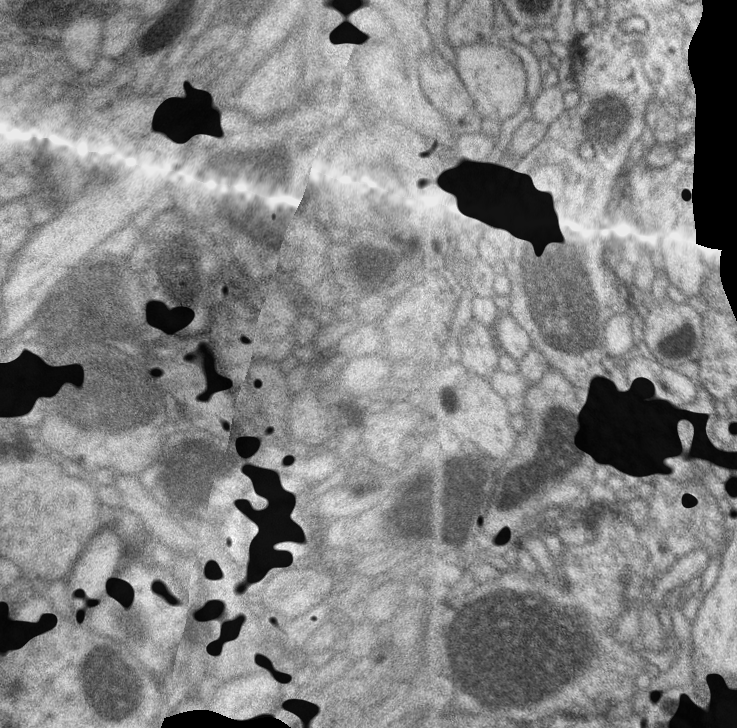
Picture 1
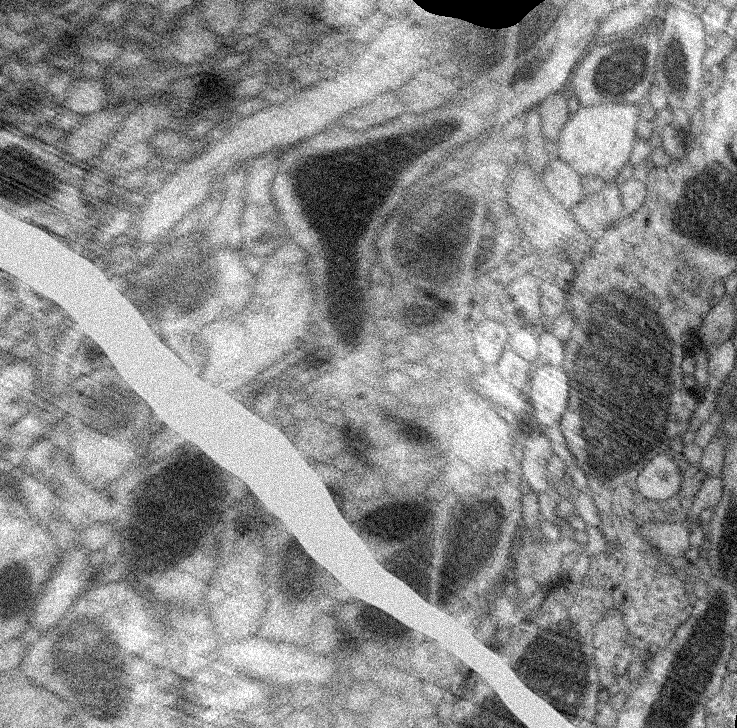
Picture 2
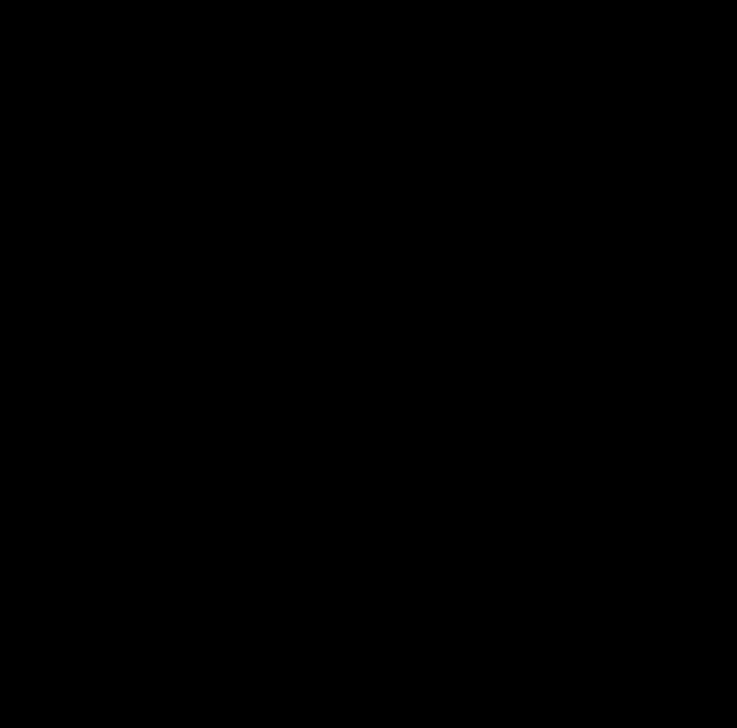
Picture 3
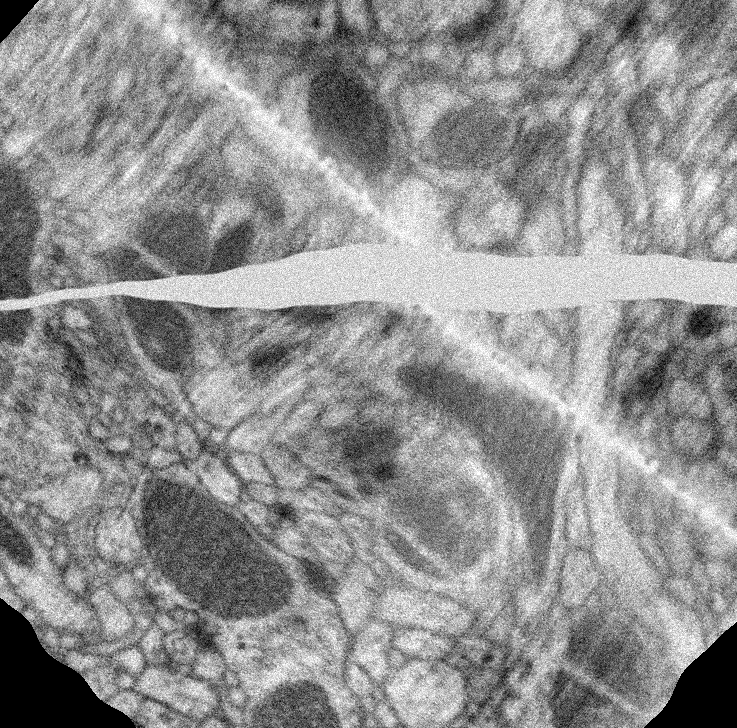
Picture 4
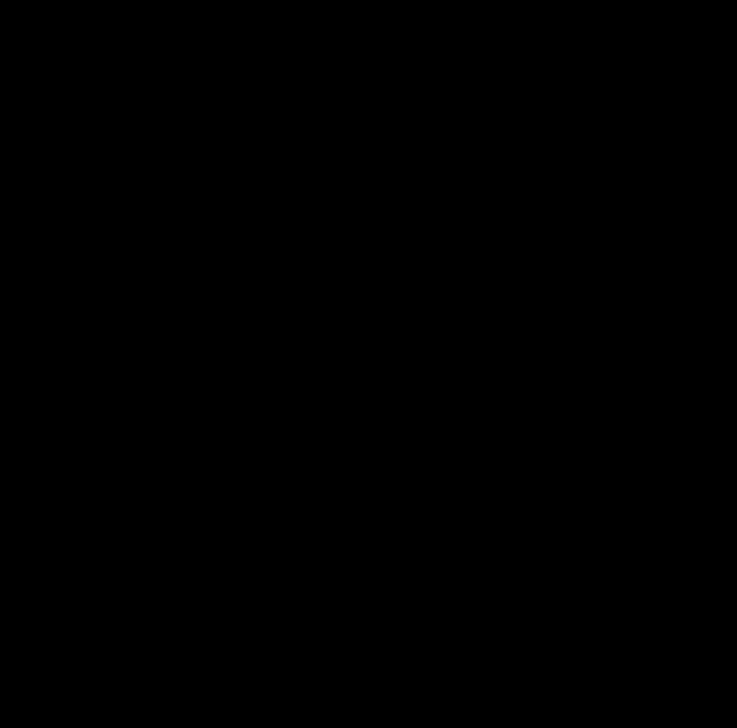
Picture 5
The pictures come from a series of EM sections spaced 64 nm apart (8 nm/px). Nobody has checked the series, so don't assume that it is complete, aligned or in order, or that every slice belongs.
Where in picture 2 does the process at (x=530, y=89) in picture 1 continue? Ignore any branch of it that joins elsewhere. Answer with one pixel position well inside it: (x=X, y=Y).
(x=600, y=212)

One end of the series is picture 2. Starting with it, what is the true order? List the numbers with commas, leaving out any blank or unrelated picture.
2, 4, 1

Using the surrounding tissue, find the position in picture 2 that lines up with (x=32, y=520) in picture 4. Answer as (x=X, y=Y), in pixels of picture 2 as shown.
(x=700, y=556)

